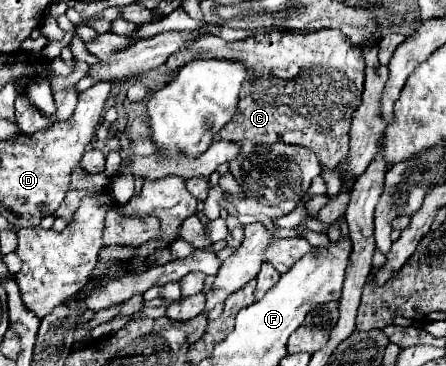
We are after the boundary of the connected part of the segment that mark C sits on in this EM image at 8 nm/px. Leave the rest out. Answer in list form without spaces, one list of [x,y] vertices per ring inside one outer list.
[[[275,29],[257,33],[255,39],[247,41],[225,41],[209,35],[201,37],[191,51],[175,53],[171,69],[183,67],[199,53],[213,53],[213,59],[241,61],[251,77],[251,95],[239,97],[237,113],[231,123],[219,131],[221,139],[301,145],[311,149],[323,167],[337,167],[347,155],[351,117],[363,93],[365,61],[361,51],[351,47],[341,31],[321,29],[313,33],[291,33]]]

